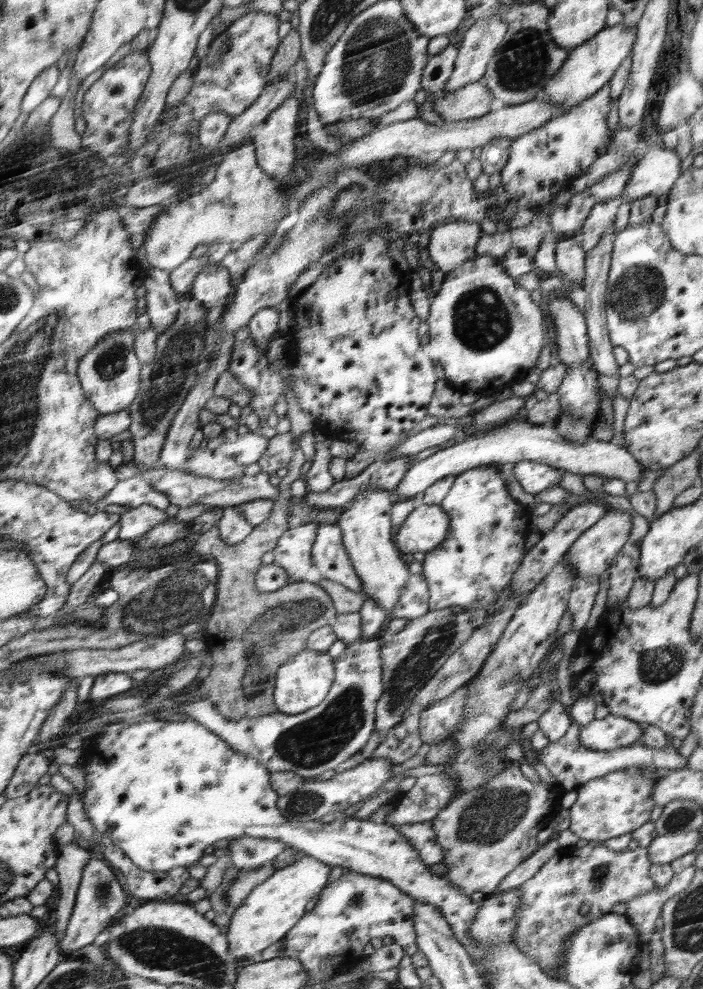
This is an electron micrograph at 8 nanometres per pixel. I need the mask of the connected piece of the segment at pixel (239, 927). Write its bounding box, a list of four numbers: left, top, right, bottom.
[227,855,332,958]

